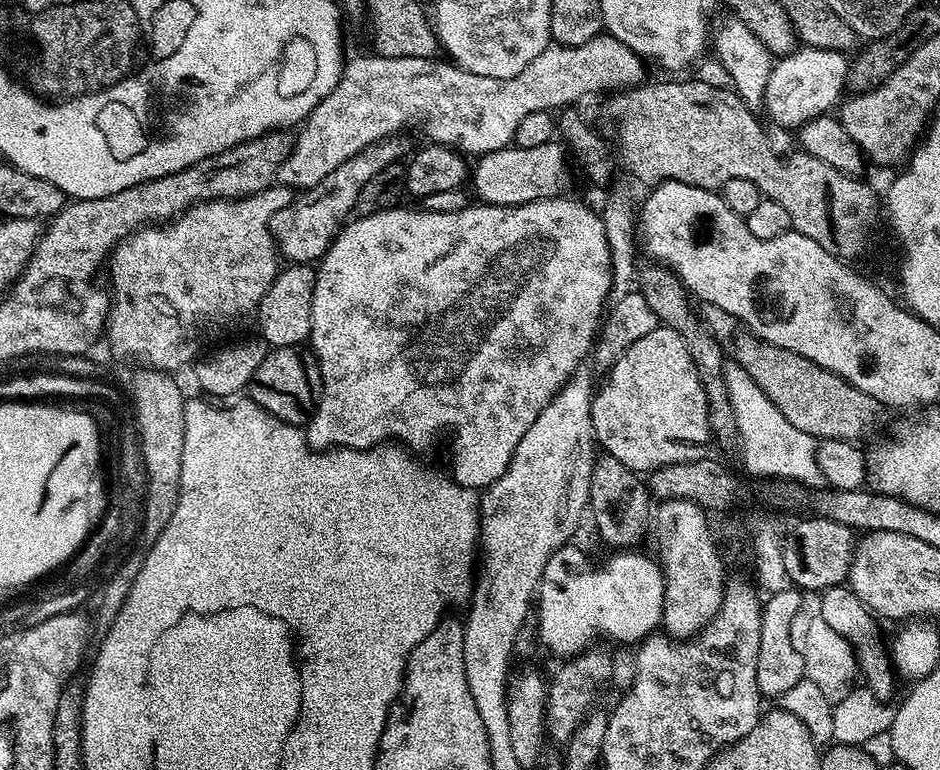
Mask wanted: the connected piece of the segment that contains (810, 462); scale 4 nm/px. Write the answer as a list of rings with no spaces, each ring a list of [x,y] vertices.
[[[733,360],[725,361],[723,375],[734,418],[739,425],[741,451],[752,453],[750,462],[755,469],[761,469],[766,478],[770,478],[774,472],[788,471],[791,465],[791,471],[797,474],[818,463],[819,440],[792,426],[742,366]]]

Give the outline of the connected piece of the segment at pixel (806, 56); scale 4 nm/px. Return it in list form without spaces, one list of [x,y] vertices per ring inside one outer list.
[[[801,47],[788,56],[779,57],[773,63],[773,68],[765,88],[763,109],[771,120],[780,126],[799,128],[814,117],[825,115],[841,99],[841,92],[847,87],[849,59],[843,52],[818,50],[817,48]]]

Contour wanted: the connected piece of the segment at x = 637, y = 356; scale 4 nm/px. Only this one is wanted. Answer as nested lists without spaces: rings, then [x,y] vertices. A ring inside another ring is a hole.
[[[668,327],[655,328],[646,338],[638,338],[607,369],[608,381],[595,389],[592,398],[592,431],[597,445],[618,462],[643,473],[644,456],[661,452],[668,462],[694,460],[701,455],[700,447],[713,439],[707,421],[707,395],[704,393],[698,370],[687,352],[686,342]]]

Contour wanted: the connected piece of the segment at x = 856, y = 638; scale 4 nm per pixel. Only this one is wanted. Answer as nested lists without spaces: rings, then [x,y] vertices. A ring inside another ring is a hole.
[[[847,585],[828,587],[819,595],[820,604],[816,608],[817,615],[825,619],[829,627],[850,641],[856,656],[856,665],[865,687],[880,700],[891,699],[894,690],[894,678],[896,674],[887,647],[879,639],[880,630],[876,623],[877,619],[869,610],[869,607],[860,599],[860,596],[852,591]]]

